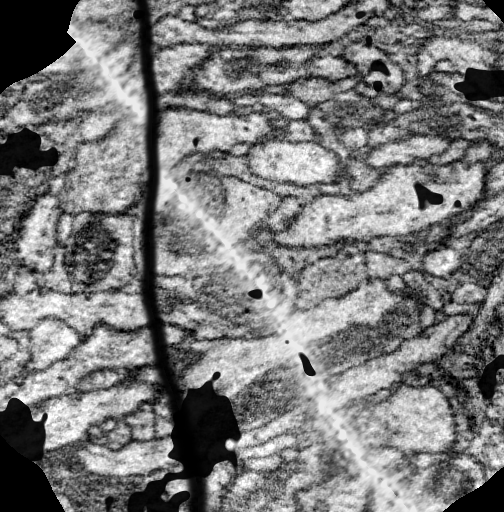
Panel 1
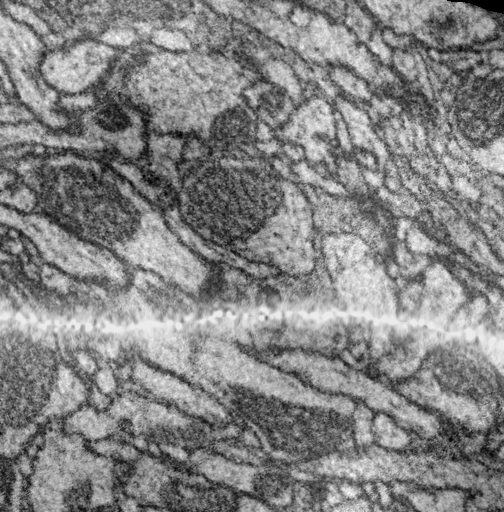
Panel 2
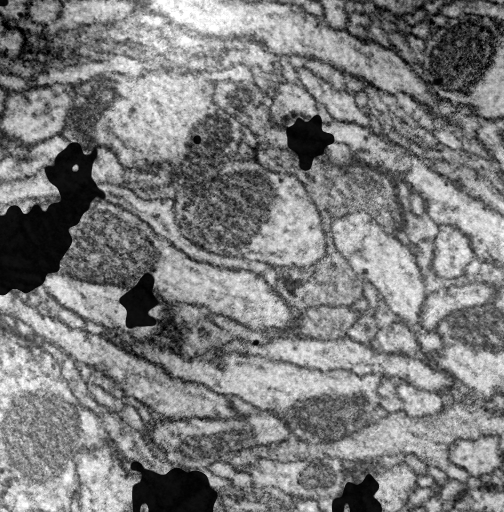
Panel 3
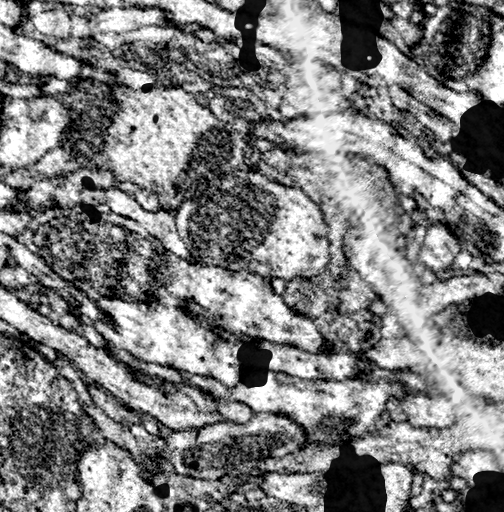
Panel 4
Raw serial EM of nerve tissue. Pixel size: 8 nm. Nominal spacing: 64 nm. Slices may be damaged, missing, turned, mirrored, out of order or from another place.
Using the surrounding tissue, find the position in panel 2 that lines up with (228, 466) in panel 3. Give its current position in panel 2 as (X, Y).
(191, 456)

